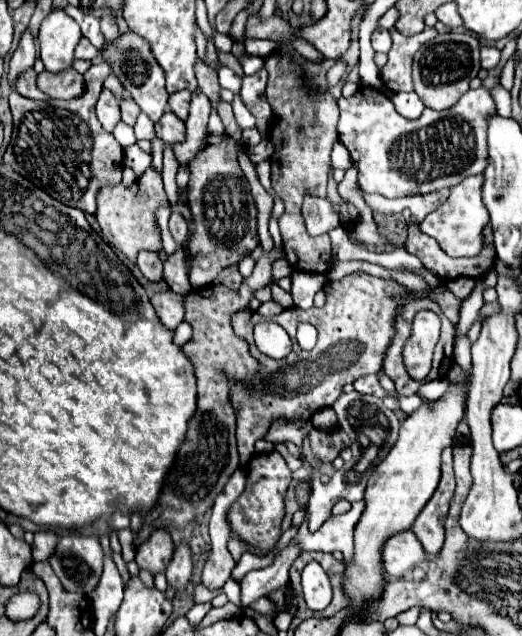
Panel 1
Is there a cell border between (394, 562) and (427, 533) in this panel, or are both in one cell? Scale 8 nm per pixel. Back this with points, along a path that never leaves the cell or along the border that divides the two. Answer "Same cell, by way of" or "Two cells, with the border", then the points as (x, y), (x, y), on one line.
Two cells, with the border (411, 529), (415, 533), (415, 536), (417, 536), (417, 538), (421, 541), (421, 544), (423, 545), (425, 552), (428, 552), (428, 555), (431, 558)

